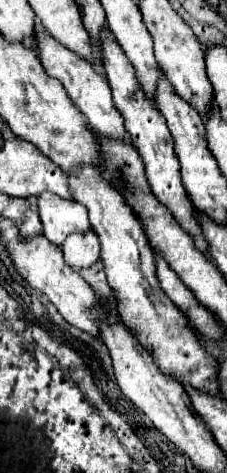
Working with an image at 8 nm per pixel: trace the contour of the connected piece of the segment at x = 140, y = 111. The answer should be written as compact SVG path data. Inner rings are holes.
M104 29L100 33L100 47L102 47L104 69L106 69L106 81L112 89L114 105L120 111L120 115L124 117L124 127L126 127L132 143L136 145L140 157L144 159L146 177L148 177L148 183L150 183L154 195L158 197L160 203L164 203L168 209L172 209L180 227L184 227L184 231L188 231L192 235L196 247L208 255L208 249L204 249L204 237L200 237L200 225L192 213L192 201L190 201L190 197L182 185L182 179L180 179L180 163L174 157L176 153L174 153L174 145L172 145L172 135L168 133L168 127L166 127L162 113L156 109L156 105L142 91L132 63L126 59L126 53L118 45L118 41L110 29ZM162 187L164 187L164 191L162 191Z

